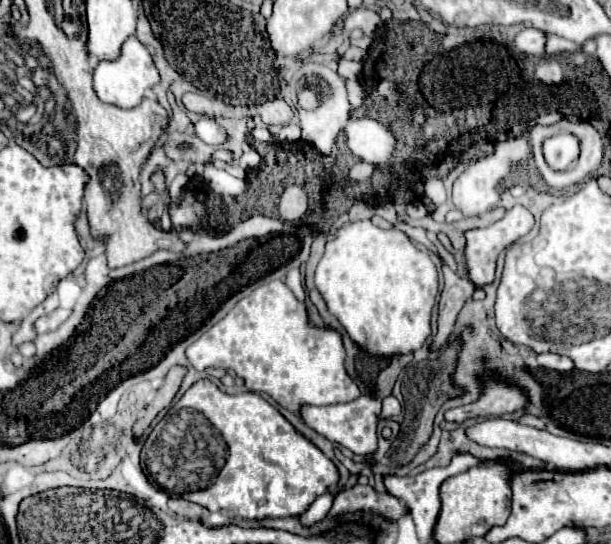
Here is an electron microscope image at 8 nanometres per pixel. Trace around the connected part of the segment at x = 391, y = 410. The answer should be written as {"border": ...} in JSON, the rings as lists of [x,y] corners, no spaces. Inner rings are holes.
{"border":[[[384,399],[382,403],[382,411],[380,411],[380,419],[390,419],[390,417],[396,417],[400,415],[402,409],[400,409],[400,403],[396,399]]]}

